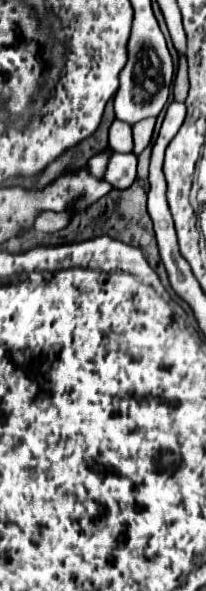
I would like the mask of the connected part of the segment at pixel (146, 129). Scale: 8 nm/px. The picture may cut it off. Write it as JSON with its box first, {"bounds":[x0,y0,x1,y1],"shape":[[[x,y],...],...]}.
{"bounds":[133,118,155,154],"shape":[[[145,118],[143,122],[137,122],[133,126],[133,140],[135,140],[133,154],[139,154],[151,142],[153,128],[155,128],[155,118]]]}

